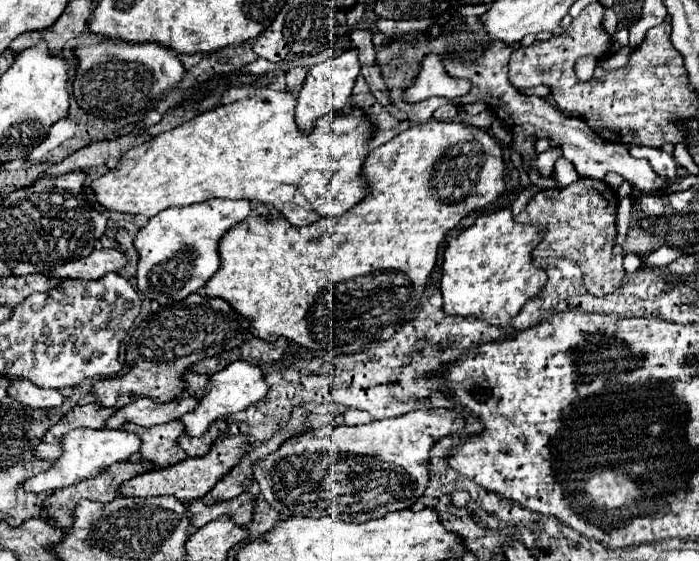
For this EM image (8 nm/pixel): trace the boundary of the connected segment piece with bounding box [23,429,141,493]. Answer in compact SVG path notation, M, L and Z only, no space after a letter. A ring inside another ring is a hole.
M77 429L77 431L69 431L67 435L63 435L61 439L61 457L57 461L53 461L51 469L47 469L45 473L39 473L31 479L27 479L23 483L23 489L29 493L41 493L41 491L55 491L55 489L63 489L75 483L81 483L85 479L91 479L93 475L97 475L97 471L103 471L103 467L113 465L117 461L125 461L129 459L133 453L137 453L141 447L141 439L137 439L137 435L127 433L123 429Z

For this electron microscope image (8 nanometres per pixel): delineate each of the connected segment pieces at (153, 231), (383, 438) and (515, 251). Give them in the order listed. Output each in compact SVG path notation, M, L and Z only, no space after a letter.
M209 199L189 207L171 207L155 217L137 233L133 245L139 253L137 291L159 305L169 305L199 291L219 269L217 243L225 231L241 223L251 211L249 201Z
M417 409L401 417L373 421L357 427L321 427L287 439L277 451L251 465L253 477L259 483L265 501L281 515L325 517L347 515L353 521L379 519L387 513L409 509L429 483L429 451L445 435L461 431L465 419L455 409Z
M501 209L491 215L483 215L475 221L473 227L465 229L457 237L449 241L443 253L443 277L441 277L441 293L443 293L443 311L449 315L475 315L481 321L499 325L513 319L519 309L527 303L527 299L537 297L539 291L547 283L547 273L539 267L533 267L531 251L541 243L543 229L539 225L521 225L513 221L511 209Z

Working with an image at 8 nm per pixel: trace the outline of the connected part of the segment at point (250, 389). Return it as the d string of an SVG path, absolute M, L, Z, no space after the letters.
M241 359L229 363L225 369L217 371L209 377L205 391L203 391L203 397L199 399L197 407L181 417L181 423L185 425L185 435L187 437L201 437L213 421L217 421L219 417L243 411L251 403L257 403L259 399L263 399L267 391L269 391L269 385L265 383L263 373L257 365L251 365L251 363L241 361Z

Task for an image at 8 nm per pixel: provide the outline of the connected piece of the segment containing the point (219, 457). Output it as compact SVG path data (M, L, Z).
M227 435L227 437L221 437L221 439L215 439L209 453L203 455L203 457L187 457L183 461L179 461L177 465L171 465L171 467L165 467L165 469L155 469L155 471L147 471L147 473L141 473L129 481L125 481L121 487L119 487L119 495L125 495L125 497L153 497L153 495L173 495L177 497L181 503L189 503L193 499L201 499L203 495L207 495L215 483L219 479L223 479L231 469L233 465L239 463L239 459L243 457L245 449L247 449L247 439L243 435Z

